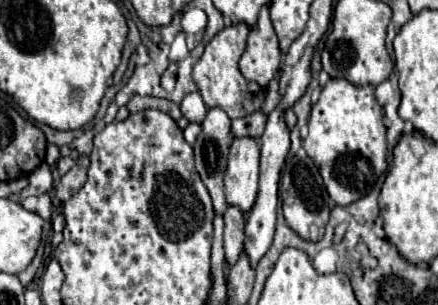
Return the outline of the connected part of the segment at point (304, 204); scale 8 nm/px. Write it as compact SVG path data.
M294 156L292 160L288 160L282 180L280 180L280 190L278 190L280 198L282 198L282 212L286 218L286 224L304 240L308 242L316 242L324 236L324 228L328 224L328 214L330 214L330 206L328 206L328 196L324 190L324 182L322 176L316 168L316 164L304 156L298 158Z

